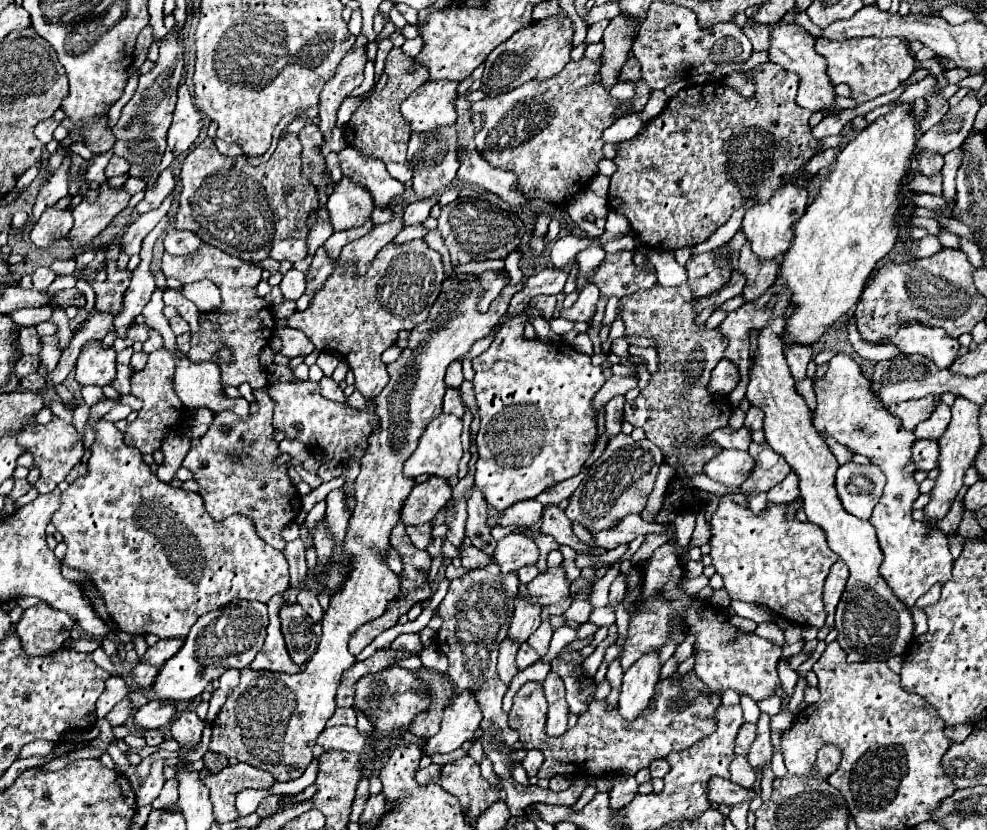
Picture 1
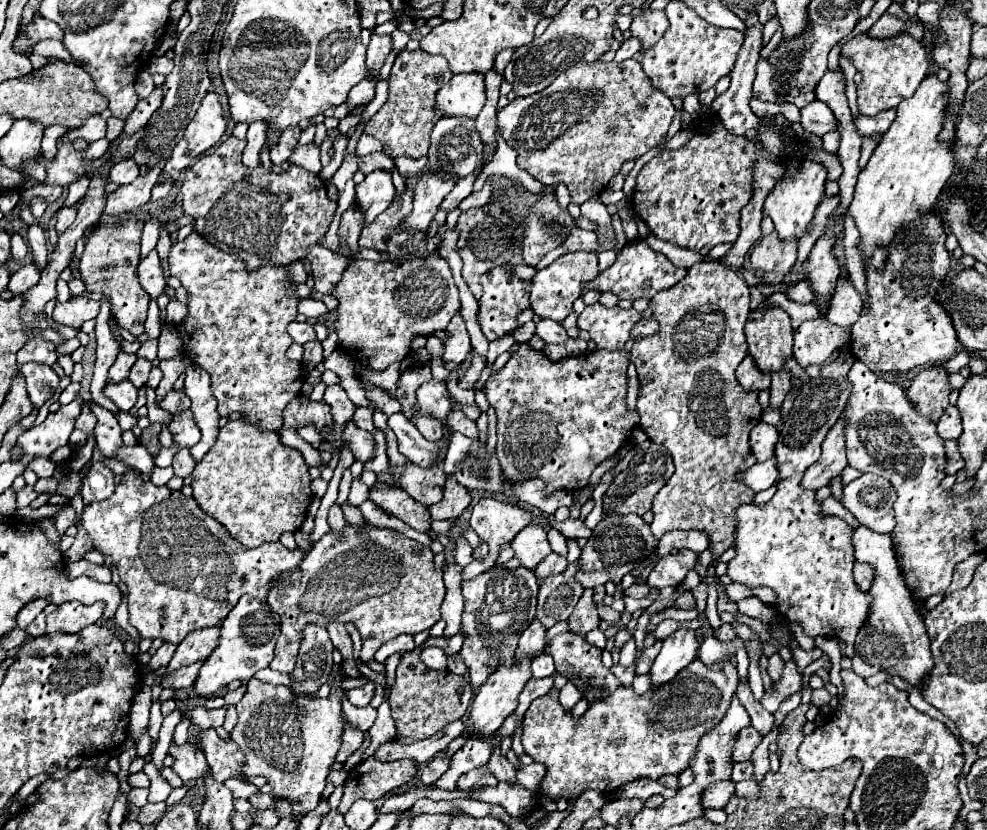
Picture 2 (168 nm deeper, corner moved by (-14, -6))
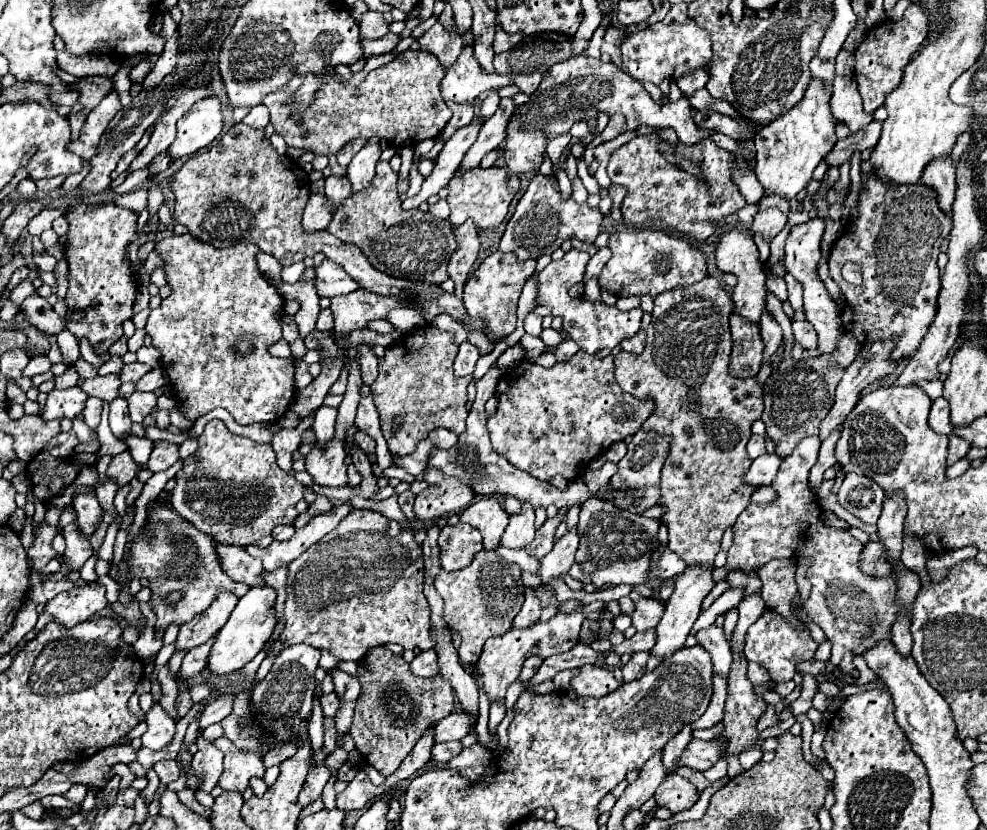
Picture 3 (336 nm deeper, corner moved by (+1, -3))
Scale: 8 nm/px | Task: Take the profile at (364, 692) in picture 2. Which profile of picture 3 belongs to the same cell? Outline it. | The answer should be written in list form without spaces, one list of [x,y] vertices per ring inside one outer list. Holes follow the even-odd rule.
[[[335,693],[321,695],[319,703],[321,703],[321,709],[323,709],[323,717],[333,717],[339,709],[339,697]]]

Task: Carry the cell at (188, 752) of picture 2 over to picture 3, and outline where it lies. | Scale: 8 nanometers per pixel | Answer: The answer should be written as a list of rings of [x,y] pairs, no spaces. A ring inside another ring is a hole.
[[[155,703],[145,713],[145,723],[147,723],[147,731],[143,735],[143,747],[159,751],[165,745],[169,745],[169,741],[175,735],[175,719],[169,717],[159,703]]]

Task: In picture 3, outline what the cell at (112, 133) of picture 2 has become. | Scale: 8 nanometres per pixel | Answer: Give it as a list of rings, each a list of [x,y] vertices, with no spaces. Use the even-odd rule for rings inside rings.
[[[80,111],[71,112],[68,116],[72,140],[76,140],[79,137],[80,131],[85,123],[85,120],[86,116]]]

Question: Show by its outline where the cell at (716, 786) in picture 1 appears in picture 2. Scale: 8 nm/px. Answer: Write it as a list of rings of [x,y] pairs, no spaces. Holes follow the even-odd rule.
[[[720,780],[708,786],[708,790],[704,790],[702,802],[706,808],[724,808],[732,796],[734,796],[734,782]]]

